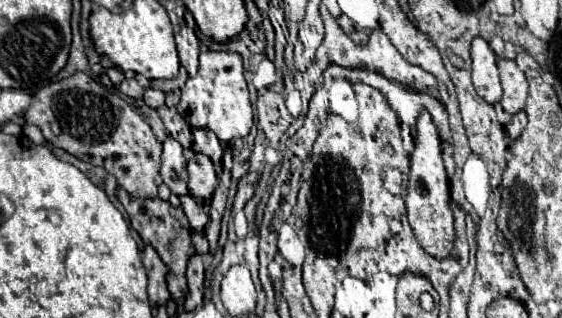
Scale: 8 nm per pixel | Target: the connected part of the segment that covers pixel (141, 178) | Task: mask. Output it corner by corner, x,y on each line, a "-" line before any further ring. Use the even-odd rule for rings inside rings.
79,71
67,79
41,87
33,95
31,107
25,111
25,121
37,125
45,139
55,147
61,147
91,165
105,167
117,177
119,187
133,197
147,199
157,195
157,189
163,183
159,175
161,143
125,99
93,77

